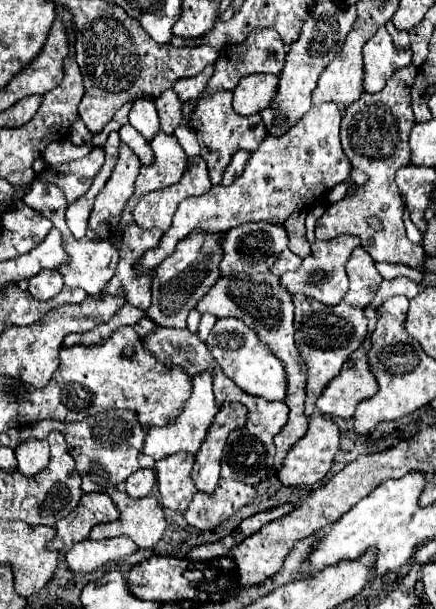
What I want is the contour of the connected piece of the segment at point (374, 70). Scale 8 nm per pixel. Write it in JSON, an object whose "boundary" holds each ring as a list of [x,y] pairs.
{"boundary":[[[381,25],[377,33],[365,43],[363,59],[365,59],[363,87],[365,91],[375,93],[385,87],[385,81],[397,69],[411,65],[411,51],[409,49],[397,51],[397,47],[391,43],[387,29]]]}

